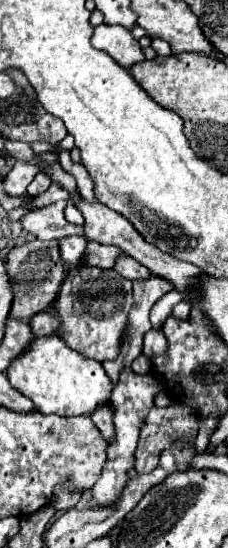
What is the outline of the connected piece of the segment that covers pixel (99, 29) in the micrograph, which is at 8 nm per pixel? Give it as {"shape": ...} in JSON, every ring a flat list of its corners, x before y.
{"shape":[[101,24,95,27,91,44,96,50,102,50,112,56,122,68,130,68,132,64,144,60,138,40,124,26]]}

